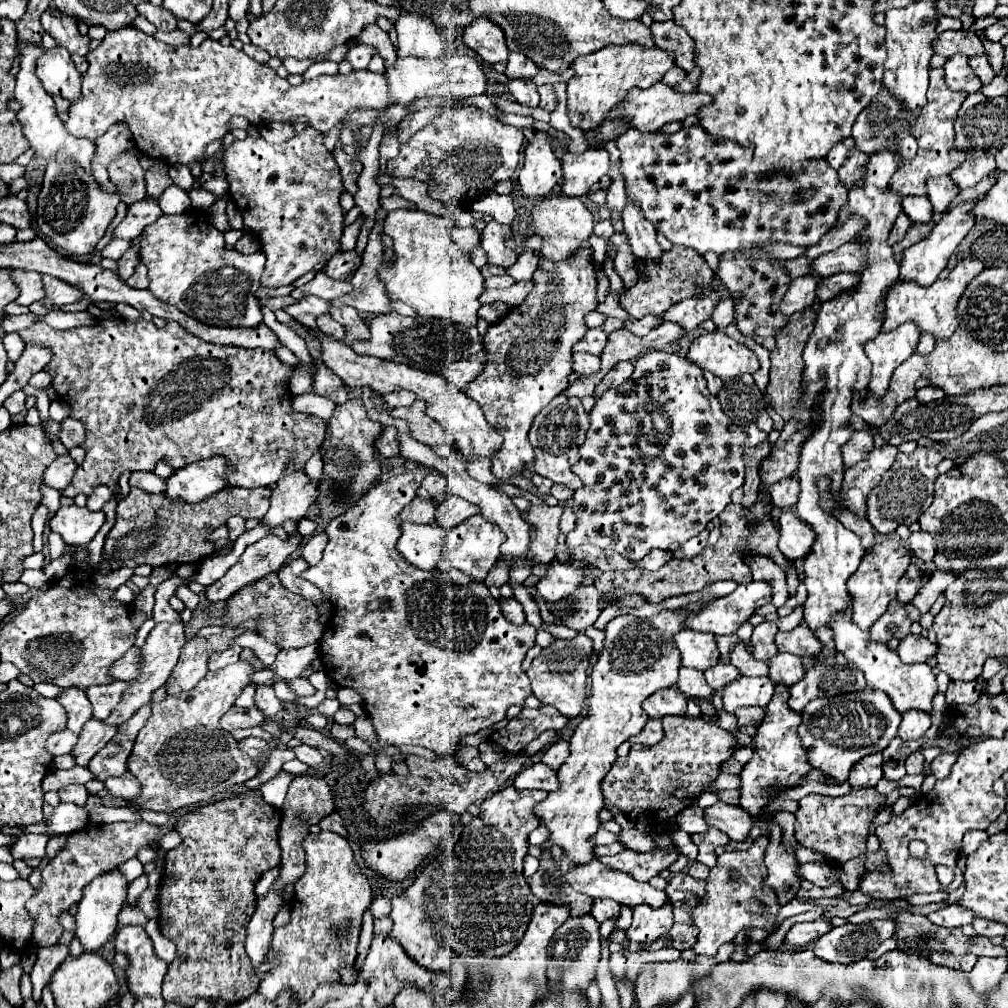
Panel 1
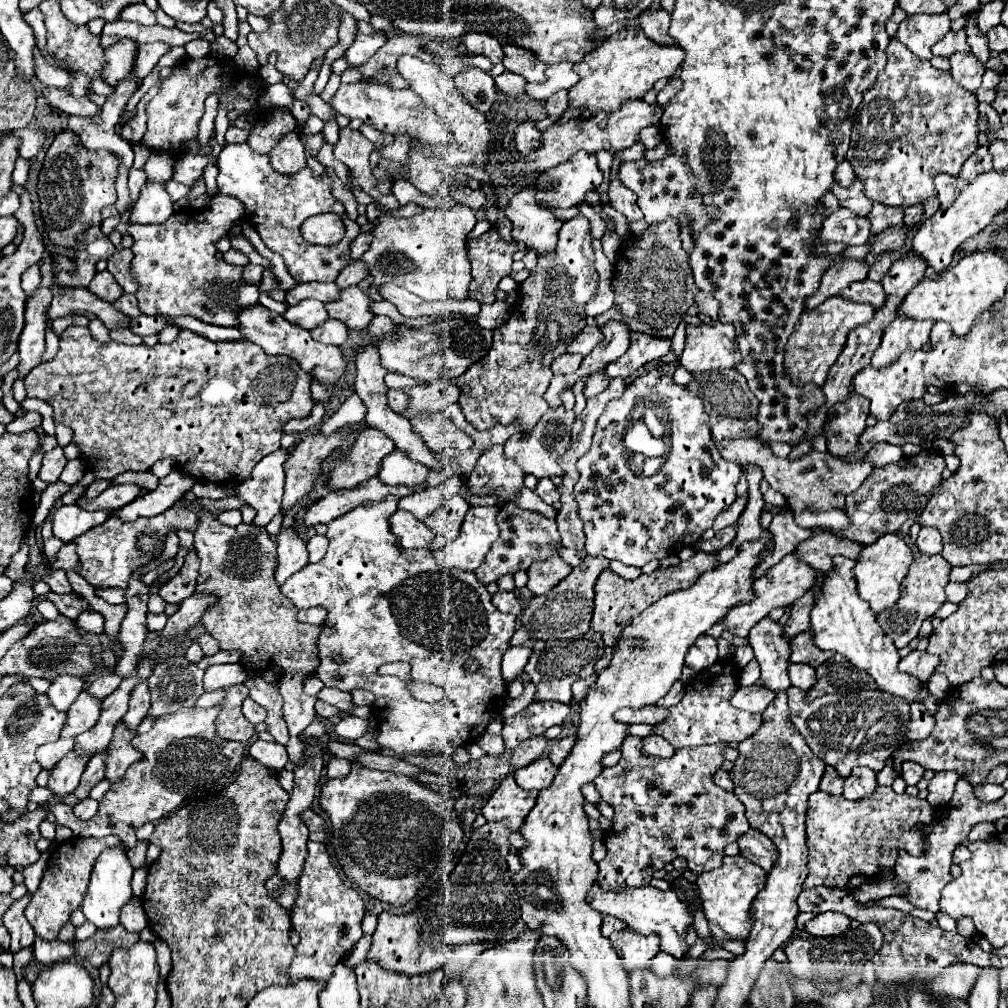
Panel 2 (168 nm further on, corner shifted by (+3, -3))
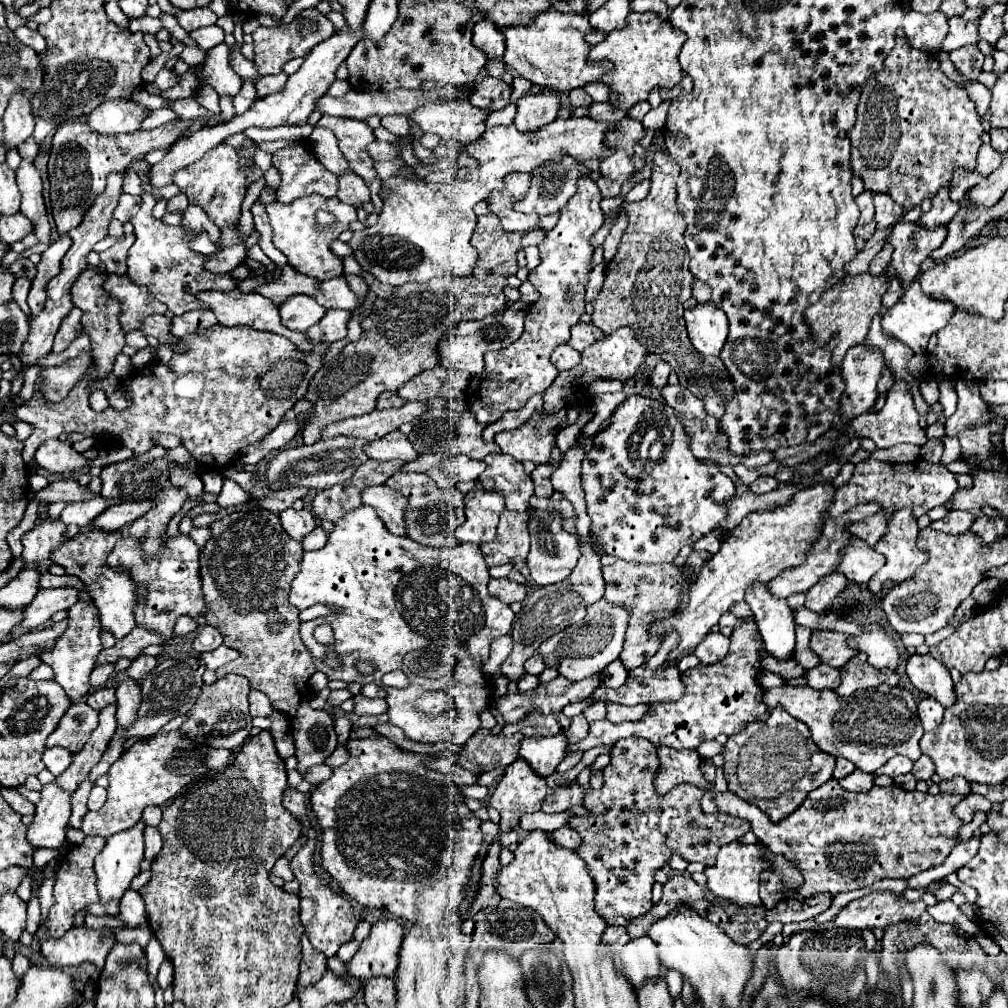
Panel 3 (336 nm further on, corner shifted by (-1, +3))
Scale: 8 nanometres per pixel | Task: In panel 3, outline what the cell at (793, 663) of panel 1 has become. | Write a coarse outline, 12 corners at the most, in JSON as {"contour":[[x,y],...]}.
{"contour":[[819,665],[805,673],[809,687],[823,691],[841,683],[839,669]]}

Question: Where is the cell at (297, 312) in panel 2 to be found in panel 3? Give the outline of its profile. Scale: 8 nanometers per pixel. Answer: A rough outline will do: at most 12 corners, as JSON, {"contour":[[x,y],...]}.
{"contour":[[291,295],[279,305],[287,329],[305,333],[325,309],[313,297]]}

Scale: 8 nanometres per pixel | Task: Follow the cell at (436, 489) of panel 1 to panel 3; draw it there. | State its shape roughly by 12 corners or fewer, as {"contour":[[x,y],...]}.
{"contour":[[393,431],[363,447],[379,461],[413,461],[419,453],[407,435]]}

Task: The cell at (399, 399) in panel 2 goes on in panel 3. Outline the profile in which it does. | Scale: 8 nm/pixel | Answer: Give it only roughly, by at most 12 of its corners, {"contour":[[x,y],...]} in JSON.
{"contour":[[385,391],[377,399],[377,409],[401,407],[405,401],[395,391]]}

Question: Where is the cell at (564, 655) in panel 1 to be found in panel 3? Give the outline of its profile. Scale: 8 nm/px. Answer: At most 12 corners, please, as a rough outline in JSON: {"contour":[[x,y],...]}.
{"contour":[[603,597],[539,653],[571,681],[619,659],[631,611]]}

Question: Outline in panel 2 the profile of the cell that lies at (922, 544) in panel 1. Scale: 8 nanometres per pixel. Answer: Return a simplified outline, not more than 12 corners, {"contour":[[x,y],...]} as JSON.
{"contour":[[921,527],[915,545],[925,555],[943,549],[939,531]]}

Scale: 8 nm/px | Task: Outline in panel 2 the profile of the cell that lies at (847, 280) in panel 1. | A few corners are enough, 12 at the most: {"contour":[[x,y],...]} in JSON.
{"contour":[[871,279],[855,281],[839,297],[869,303],[875,309],[883,305],[881,283]]}

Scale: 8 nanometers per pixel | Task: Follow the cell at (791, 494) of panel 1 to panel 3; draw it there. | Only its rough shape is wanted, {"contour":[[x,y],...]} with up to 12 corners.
{"contour":[[761,475],[749,485],[753,493],[767,493],[779,487],[775,477]]}

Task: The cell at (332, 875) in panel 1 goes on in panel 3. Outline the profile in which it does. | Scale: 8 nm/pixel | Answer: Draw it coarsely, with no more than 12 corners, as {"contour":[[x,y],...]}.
{"contour":[[315,839],[291,859],[301,925],[333,957],[353,939],[351,903],[315,871]]}

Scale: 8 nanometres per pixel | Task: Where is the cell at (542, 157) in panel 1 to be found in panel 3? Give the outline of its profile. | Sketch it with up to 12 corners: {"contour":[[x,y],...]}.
{"contour":[[555,93],[517,99],[515,127],[537,131],[559,115]]}

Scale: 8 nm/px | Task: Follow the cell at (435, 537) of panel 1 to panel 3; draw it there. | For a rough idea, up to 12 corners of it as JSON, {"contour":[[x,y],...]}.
{"contour":[[387,485],[365,487],[363,505],[389,533],[405,535],[405,499]]}

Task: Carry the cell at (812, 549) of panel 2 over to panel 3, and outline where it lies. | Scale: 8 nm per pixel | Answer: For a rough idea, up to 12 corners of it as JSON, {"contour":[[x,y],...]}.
{"contour":[[853,537],[837,567],[853,583],[869,579],[885,557]]}

